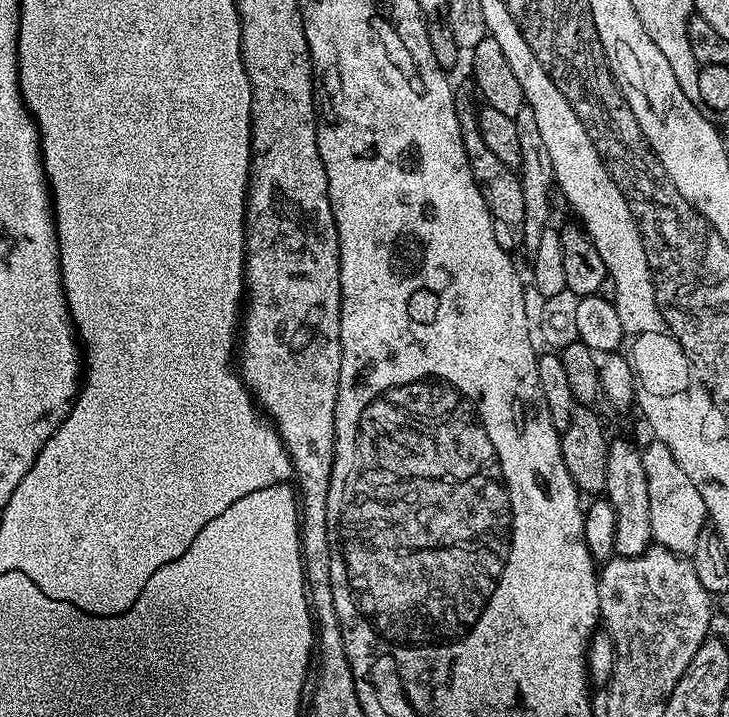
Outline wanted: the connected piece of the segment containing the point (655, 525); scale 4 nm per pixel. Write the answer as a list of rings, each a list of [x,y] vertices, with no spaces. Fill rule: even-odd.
[[[659,442],[642,452],[646,466],[646,486],[650,494],[650,530],[652,539],[657,545],[671,552],[687,557],[698,542],[698,534],[706,527],[708,508],[702,502],[702,494],[698,494],[698,486],[686,478],[686,470],[674,462],[674,454]]]

